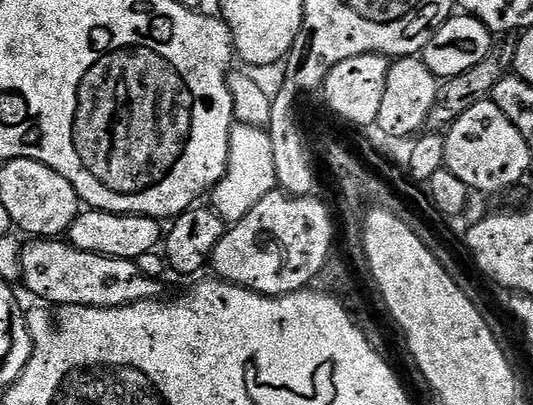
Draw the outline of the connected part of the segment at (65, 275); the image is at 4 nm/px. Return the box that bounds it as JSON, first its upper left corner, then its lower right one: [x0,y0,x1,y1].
[19,238,160,307]

